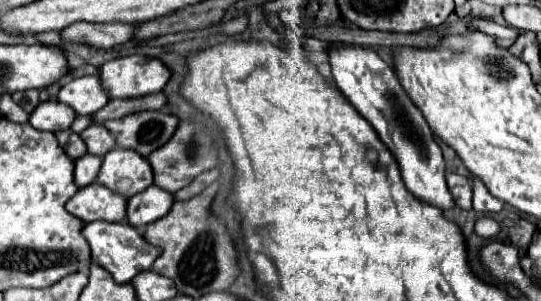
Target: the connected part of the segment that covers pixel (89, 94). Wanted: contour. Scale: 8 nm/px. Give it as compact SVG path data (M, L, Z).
M97 76L73 78L65 86L61 86L57 100L71 106L79 116L95 114L99 108L103 108L109 102Z

